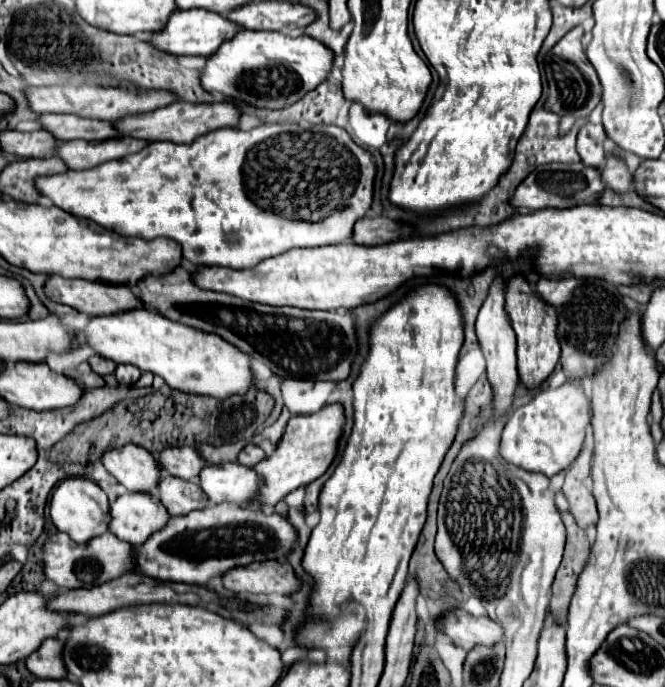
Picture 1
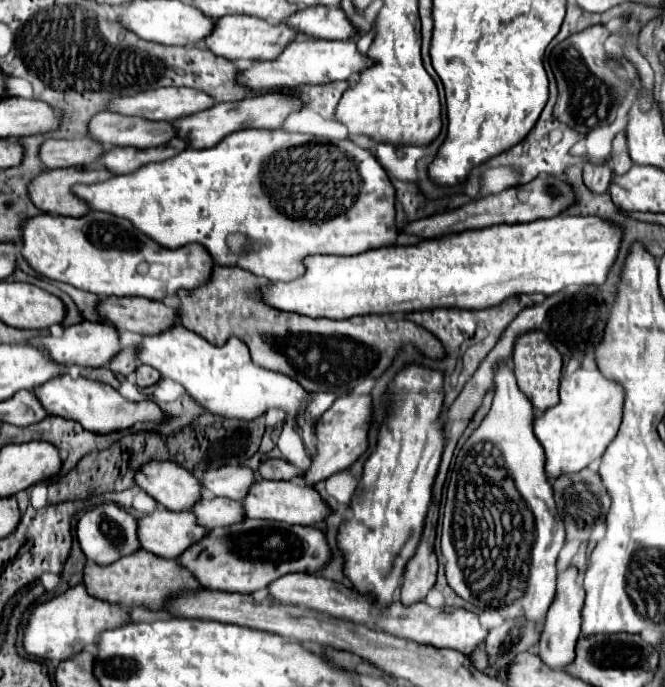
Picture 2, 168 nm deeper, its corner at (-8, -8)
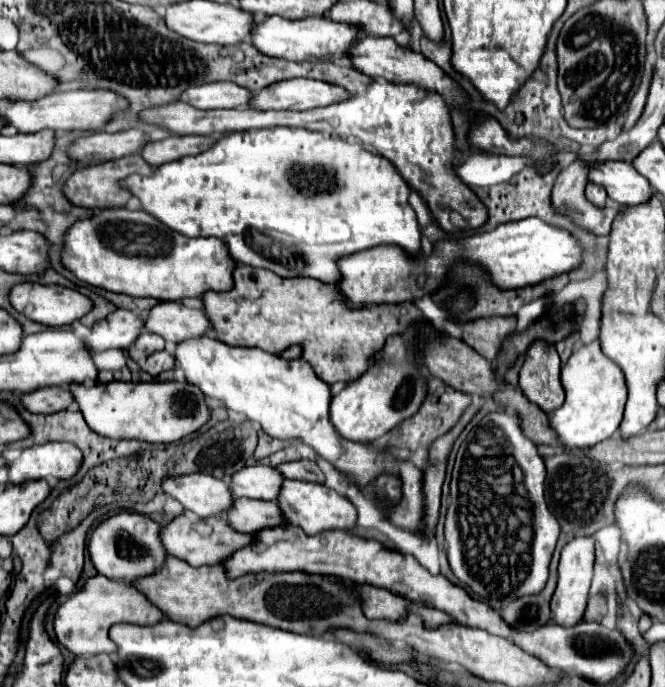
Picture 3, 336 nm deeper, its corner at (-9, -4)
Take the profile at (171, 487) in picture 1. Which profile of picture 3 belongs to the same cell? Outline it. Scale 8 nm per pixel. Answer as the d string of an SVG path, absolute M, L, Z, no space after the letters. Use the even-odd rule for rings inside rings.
M236 499L234 509L228 513L228 523L240 533L256 533L264 527L280 527L288 521L280 511L276 501L256 501L256 499Z

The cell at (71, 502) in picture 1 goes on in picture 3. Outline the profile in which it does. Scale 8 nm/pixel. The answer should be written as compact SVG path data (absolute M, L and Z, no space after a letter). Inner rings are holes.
M118 513L106 521L102 521L90 533L88 545L90 557L98 573L106 575L108 579L118 579L132 583L132 579L140 579L140 575L152 575L160 563L164 563L164 545L160 543L160 525L146 515L140 513Z

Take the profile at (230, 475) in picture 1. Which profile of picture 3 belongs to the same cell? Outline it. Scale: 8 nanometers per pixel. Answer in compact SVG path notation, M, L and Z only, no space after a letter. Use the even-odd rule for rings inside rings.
M286 479L278 497L278 505L284 511L288 523L302 527L306 535L316 535L320 531L330 531L330 529L348 531L356 525L356 519L358 519L356 507L350 503L348 497L320 483L304 483L304 481Z

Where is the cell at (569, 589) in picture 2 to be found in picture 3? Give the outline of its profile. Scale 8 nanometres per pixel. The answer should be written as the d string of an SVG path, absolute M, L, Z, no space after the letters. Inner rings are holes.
M580 537L572 539L564 549L558 565L558 587L552 595L552 613L554 621L562 627L572 627L576 625L586 609L586 599L592 583L592 567L594 567L594 537Z

